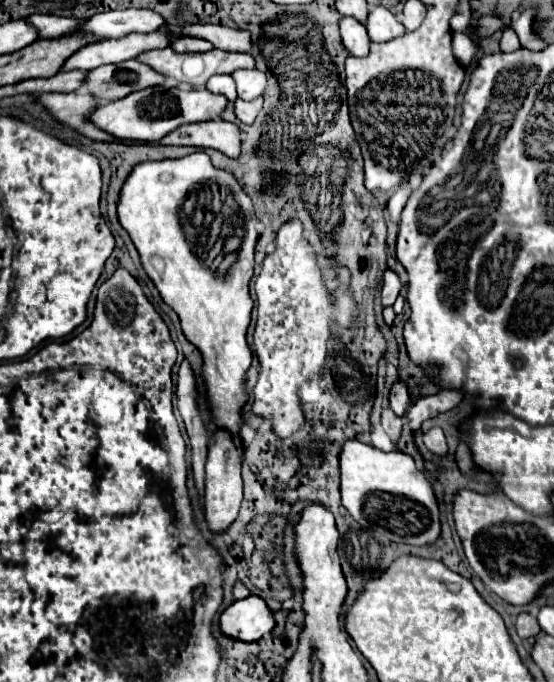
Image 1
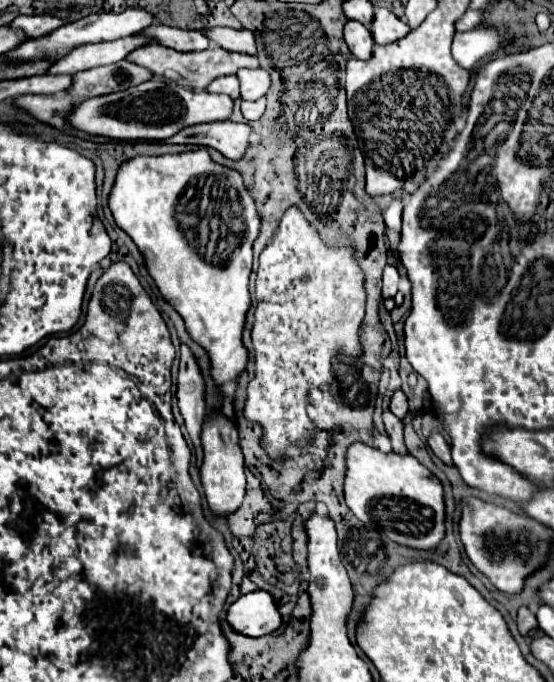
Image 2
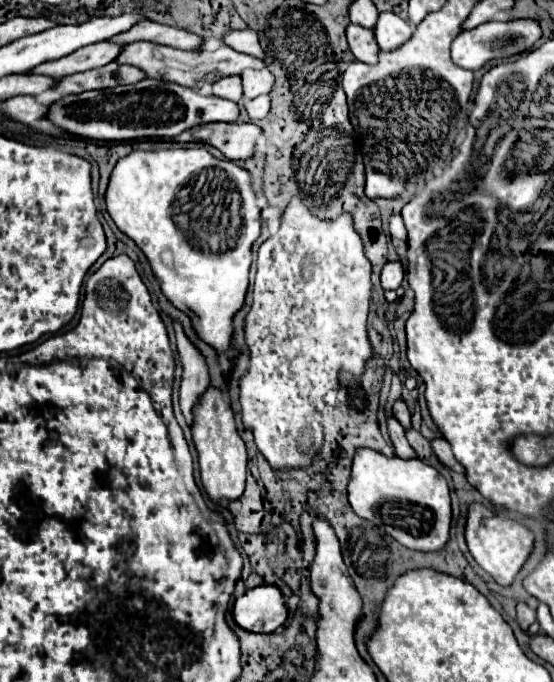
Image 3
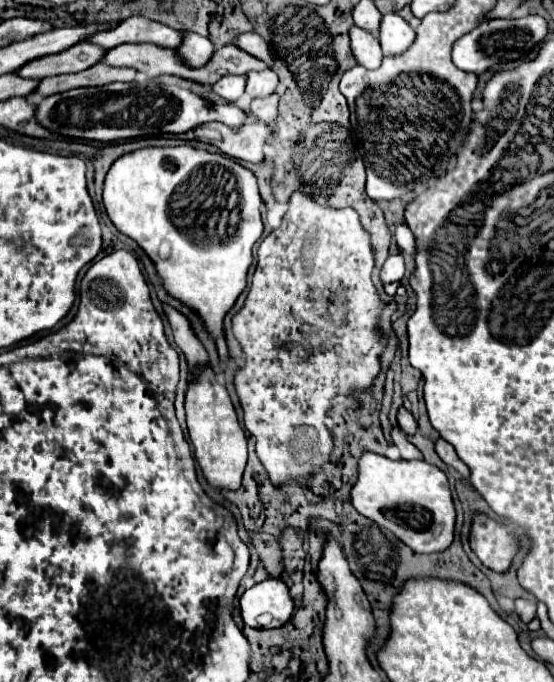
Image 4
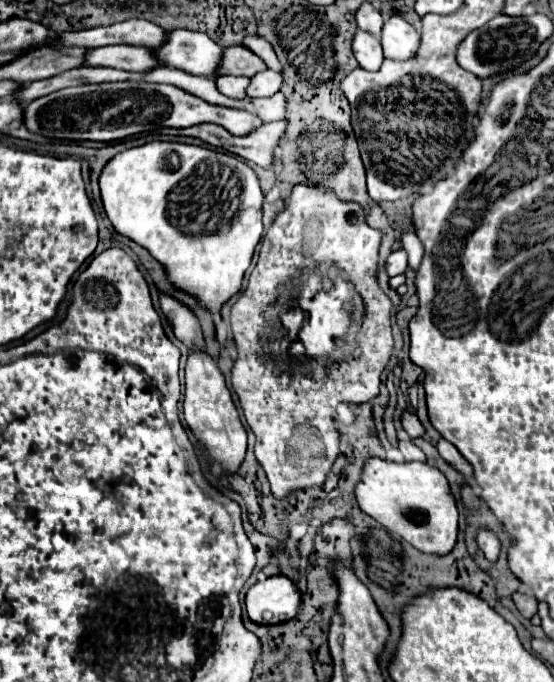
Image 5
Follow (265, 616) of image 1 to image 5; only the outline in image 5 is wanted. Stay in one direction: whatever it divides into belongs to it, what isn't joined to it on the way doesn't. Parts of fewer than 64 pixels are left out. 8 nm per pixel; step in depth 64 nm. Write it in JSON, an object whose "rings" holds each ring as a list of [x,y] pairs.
{"rings":[[[284,574],[254,584],[246,594],[248,616],[258,624],[280,624],[296,616],[302,592]]]}

